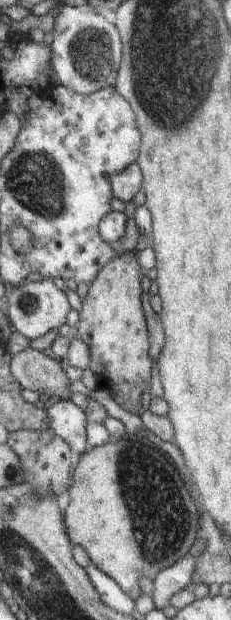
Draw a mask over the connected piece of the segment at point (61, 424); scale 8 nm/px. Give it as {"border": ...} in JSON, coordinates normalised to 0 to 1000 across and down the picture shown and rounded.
{"border":[[[260,645],[221,653],[199,663],[221,679],[225,695],[242,697],[247,703],[260,703],[273,710],[294,711],[307,723],[303,784],[325,752],[333,752],[351,732],[385,724],[368,666],[346,658],[333,658],[307,645]]]}

